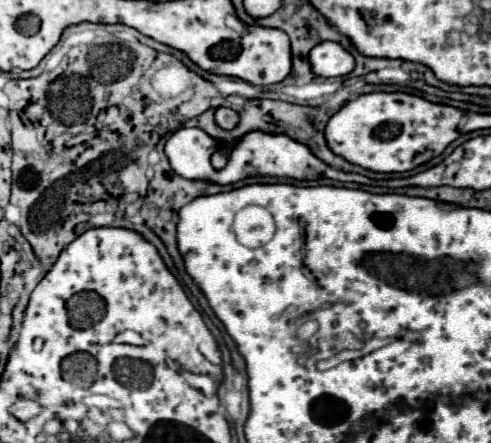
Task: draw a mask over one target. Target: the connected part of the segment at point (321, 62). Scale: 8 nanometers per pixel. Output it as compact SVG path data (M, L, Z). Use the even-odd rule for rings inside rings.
M325 41L309 51L311 71L319 77L343 77L353 71L353 57L341 45Z

